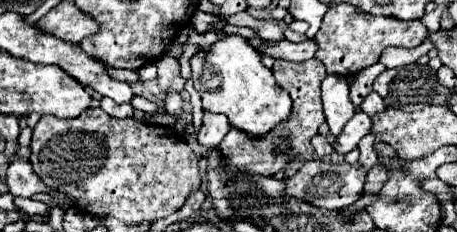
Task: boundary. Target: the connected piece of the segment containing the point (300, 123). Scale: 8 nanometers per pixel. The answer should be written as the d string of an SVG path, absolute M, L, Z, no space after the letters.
M310 58L304 62L286 62L286 60L276 60L272 74L278 74L278 84L290 92L292 102L294 102L294 116L286 124L280 124L270 132L270 136L264 136L254 144L254 140L246 140L242 132L228 132L218 146L220 154L228 160L226 162L226 174L230 180L236 180L238 174L260 174L260 176L272 176L272 172L280 172L292 156L300 158L312 158L314 148L310 144L310 138L318 134L318 126L324 122L324 112L322 112L322 100L320 100L320 84L326 76L326 68L320 60Z

